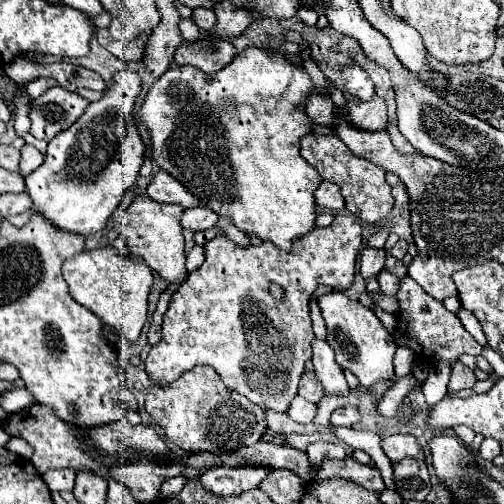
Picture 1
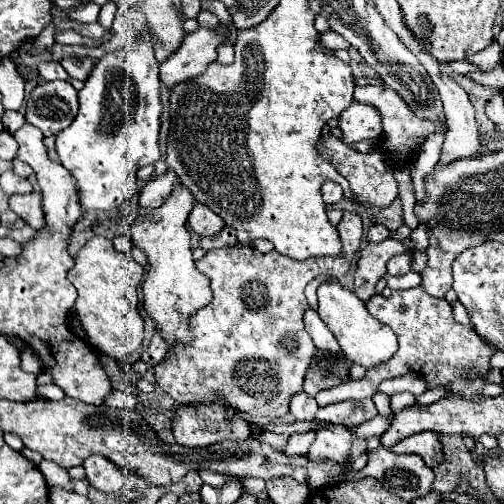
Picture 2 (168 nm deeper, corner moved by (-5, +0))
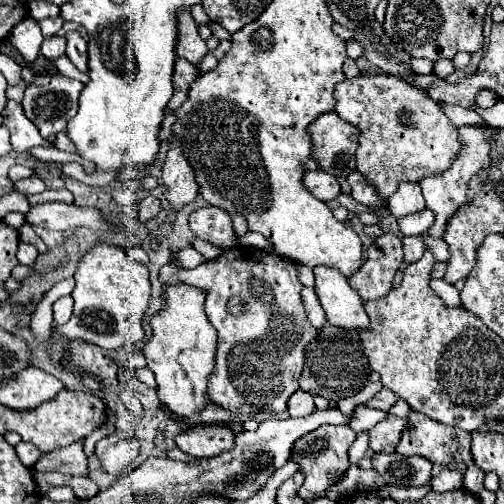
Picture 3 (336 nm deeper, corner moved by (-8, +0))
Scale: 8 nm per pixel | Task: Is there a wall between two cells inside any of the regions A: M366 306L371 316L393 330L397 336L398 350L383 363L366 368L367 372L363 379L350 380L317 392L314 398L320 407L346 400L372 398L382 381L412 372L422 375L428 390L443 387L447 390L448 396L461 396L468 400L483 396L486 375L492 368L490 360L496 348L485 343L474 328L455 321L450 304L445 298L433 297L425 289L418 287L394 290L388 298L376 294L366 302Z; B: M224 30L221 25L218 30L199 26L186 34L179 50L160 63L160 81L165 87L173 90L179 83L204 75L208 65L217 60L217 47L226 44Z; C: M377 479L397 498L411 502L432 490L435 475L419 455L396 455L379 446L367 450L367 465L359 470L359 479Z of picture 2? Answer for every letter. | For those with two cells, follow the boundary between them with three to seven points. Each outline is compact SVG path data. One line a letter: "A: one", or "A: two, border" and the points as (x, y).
A: one
B: one
C: one

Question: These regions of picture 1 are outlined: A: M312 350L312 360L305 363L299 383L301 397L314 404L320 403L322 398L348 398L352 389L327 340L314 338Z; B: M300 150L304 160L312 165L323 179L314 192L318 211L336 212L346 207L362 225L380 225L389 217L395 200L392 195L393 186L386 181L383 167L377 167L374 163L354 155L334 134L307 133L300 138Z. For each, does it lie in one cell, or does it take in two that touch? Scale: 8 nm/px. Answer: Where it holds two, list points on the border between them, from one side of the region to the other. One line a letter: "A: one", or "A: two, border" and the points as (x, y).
A: two, border (311, 360), (313, 373), (325, 397)
B: two, border (323, 181), (330, 180), (339, 188), (346, 206)

